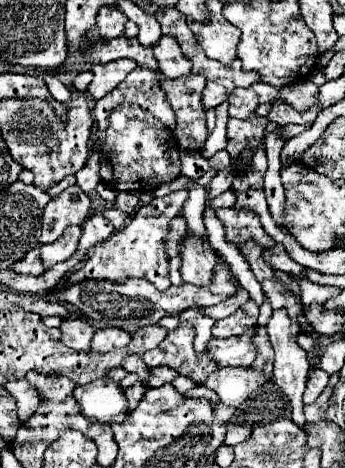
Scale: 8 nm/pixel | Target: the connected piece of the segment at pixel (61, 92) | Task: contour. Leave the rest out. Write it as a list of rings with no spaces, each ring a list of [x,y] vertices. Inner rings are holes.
[[[57,78],[47,80],[47,86],[49,86],[49,92],[51,92],[59,102],[63,102],[63,104],[69,104],[69,102],[71,102],[71,90],[69,90],[61,80],[57,80]]]

